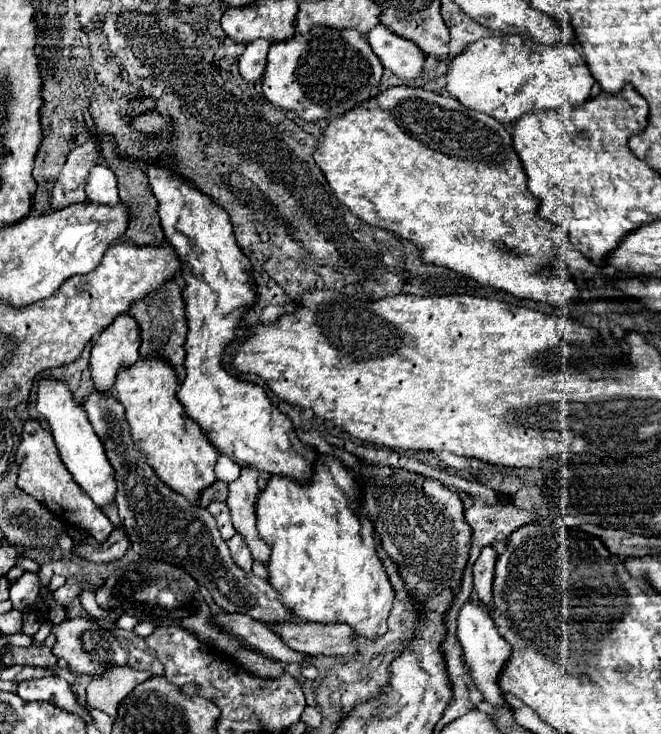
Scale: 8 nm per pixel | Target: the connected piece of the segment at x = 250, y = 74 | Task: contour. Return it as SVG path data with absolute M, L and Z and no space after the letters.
M258 39L258 41L246 45L246 51L242 53L238 67L240 67L240 75L248 83L256 83L262 79L262 75L266 71L268 49L270 49L270 41L266 41L266 39Z

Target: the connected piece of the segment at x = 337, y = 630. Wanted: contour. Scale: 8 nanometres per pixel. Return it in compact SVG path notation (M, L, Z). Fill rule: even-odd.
M292 619L288 623L272 623L270 627L284 639L288 647L306 655L342 657L356 653L354 633L348 625L322 625Z

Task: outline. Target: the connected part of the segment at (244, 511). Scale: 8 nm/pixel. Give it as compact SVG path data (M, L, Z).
M242 469L240 477L230 483L230 495L226 503L236 533L244 537L254 561L266 567L270 559L270 547L260 539L256 529L256 495L258 495L256 479L258 479L256 469Z

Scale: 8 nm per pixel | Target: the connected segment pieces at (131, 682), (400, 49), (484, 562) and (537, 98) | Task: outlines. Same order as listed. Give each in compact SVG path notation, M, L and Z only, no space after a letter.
M130 665L124 667L112 667L108 669L108 675L100 675L100 679L92 679L86 687L88 707L100 709L108 713L110 717L116 715L120 701L144 679L150 679L152 673L148 671L136 671Z
M384 25L374 27L366 39L372 51L380 57L382 65L390 69L396 77L400 77L404 83L422 77L426 55L420 51L420 47L416 47L416 43L400 35L394 35Z
M484 547L478 561L474 563L474 593L476 599L488 609L492 607L492 581L494 581L494 565L496 565L498 553L492 547Z
M492 35L450 61L446 89L464 107L512 125L522 115L546 109L572 111L590 99L594 77L578 47L544 47L522 35Z

